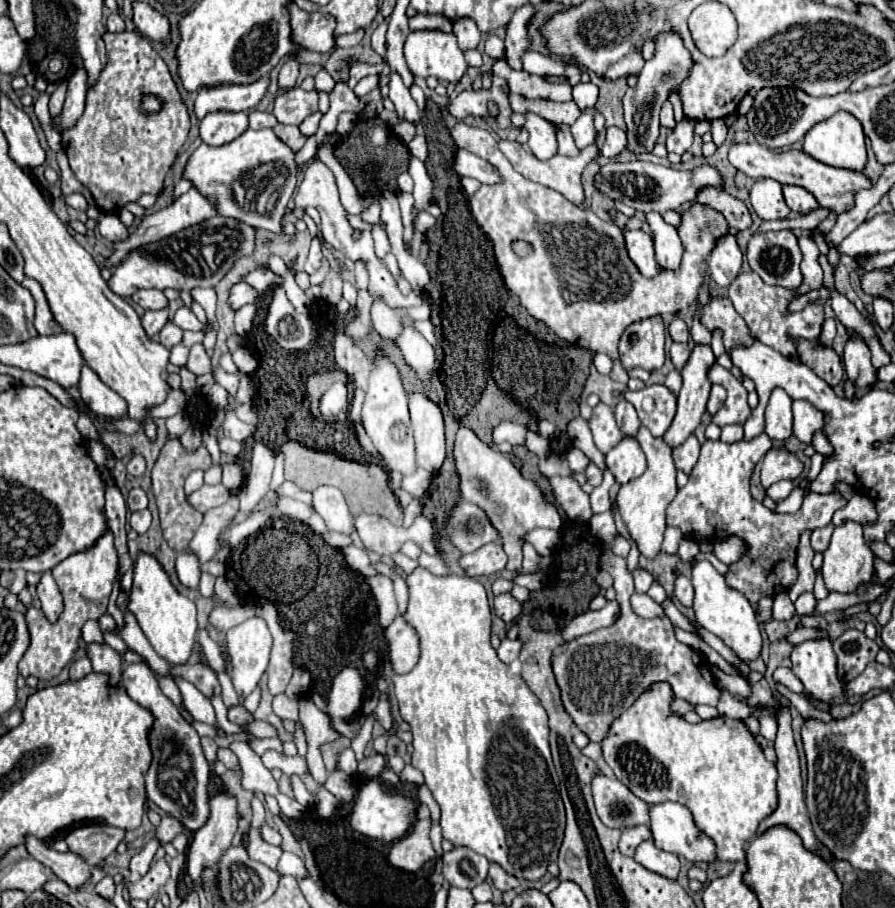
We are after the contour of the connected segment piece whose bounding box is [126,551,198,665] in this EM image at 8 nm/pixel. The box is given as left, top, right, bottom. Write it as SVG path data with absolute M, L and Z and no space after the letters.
M142 551L134 563L134 583L132 583L126 607L128 611L132 611L132 615L136 615L140 629L144 631L146 639L150 641L150 645L160 657L168 659L168 663L172 665L190 661L190 657L194 655L196 631L198 631L196 605L194 601L190 601L188 597L176 591L162 563L150 553Z

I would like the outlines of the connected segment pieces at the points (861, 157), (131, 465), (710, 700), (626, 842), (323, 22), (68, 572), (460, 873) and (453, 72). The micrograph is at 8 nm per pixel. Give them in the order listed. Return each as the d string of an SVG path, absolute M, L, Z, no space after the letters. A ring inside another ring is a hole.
M838 111L836 115L832 115L826 121L816 123L804 137L804 153L814 157L820 163L832 165L832 167L844 167L844 169L852 169L852 171L862 171L866 167L868 155L866 155L866 135L862 131L860 121L846 113L846 111Z
M134 455L130 461L128 461L128 473L134 475L134 477L140 477L146 469L146 463L144 463L144 457L142 455Z
M606 547L600 565L614 577L616 603L620 605L616 623L572 639L552 653L552 671L562 693L564 709L580 731L584 731L590 741L602 741L610 723L654 681L668 681L676 697L688 699L694 705L706 703L716 707L720 701L720 687L712 677L710 665L674 637L672 621L668 617L642 619L632 611L630 595L634 593L634 583L626 569L626 559L616 557Z
M638 825L638 827L632 827L632 829L624 829L622 831L622 837L620 837L620 853L626 855L626 857L634 857L634 851L636 847L646 841L650 837L650 829L646 825Z
M290 1L292 43L306 51L330 51L334 47L336 19L324 13L306 13Z
M108 529L104 535L100 535L100 539L96 539L92 547L88 547L88 551L78 551L76 555L70 555L52 569L52 575L63 597L64 613L60 615L56 625L48 623L46 617L26 617L32 643L24 653L22 661L18 663L18 671L22 677L34 675L42 681L50 681L72 661L78 649L78 635L82 625L88 619L98 619L106 611L116 571L118 555L112 533Z
M454 847L452 851L446 851L442 855L442 863L444 879L450 885L462 889L474 889L476 885L480 885L486 879L490 865L490 861L484 855L468 847Z
M412 31L404 43L404 57L414 75L434 75L450 83L458 83L468 67L456 35L444 31Z

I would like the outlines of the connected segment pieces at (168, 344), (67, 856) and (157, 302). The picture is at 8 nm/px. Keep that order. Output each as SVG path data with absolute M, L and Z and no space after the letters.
M166 323L164 329L160 331L160 343L166 347L166 349L172 349L174 345L178 345L182 339L182 329L176 327L174 323Z
M26 835L24 841L28 853L38 859L40 863L48 865L52 869L52 873L56 877L60 877L64 883L68 883L72 889L82 889L88 881L90 881L90 865L76 853L68 851L68 853L58 853L58 851L48 851L48 847L42 845L42 841L38 841L32 835Z
M140 289L132 295L132 301L136 301L144 309L162 309L166 307L166 297L158 289Z

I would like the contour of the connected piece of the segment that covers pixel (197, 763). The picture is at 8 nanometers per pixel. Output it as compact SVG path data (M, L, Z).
M130 663L122 673L122 683L126 693L140 703L142 707L150 709L156 717L154 727L150 731L150 747L154 753L152 765L146 773L146 793L148 799L158 805L164 813L176 815L188 833L196 833L208 821L210 811L210 797L208 797L208 779L210 779L210 763L204 759L204 751L200 747L200 737L192 725L188 725L176 705L162 695L158 689L158 681L148 669L146 663Z

